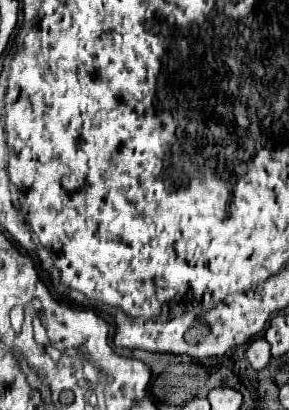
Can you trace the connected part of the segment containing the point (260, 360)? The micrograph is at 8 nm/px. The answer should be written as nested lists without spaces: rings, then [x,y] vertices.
[[[255,338],[249,348],[247,348],[247,360],[251,364],[251,368],[255,370],[263,370],[269,360],[271,360],[271,346],[265,338]]]

